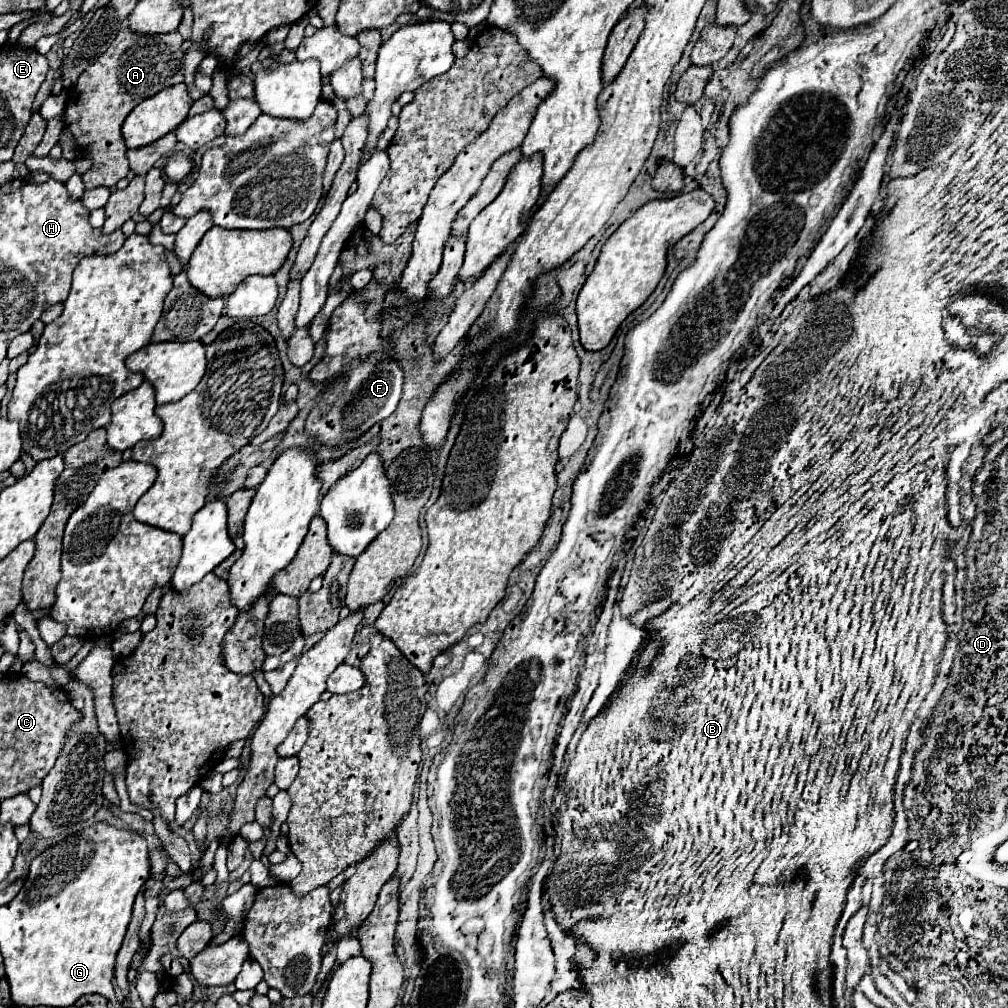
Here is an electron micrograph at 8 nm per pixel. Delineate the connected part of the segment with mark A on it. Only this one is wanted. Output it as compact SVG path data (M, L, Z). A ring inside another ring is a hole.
M123 29L119 37L109 45L109 49L97 57L79 77L79 95L73 93L63 111L63 125L77 143L79 149L91 159L91 169L81 175L85 189L95 189L99 185L113 187L129 171L127 147L121 137L121 125L125 117L143 99L153 97L163 87L183 81L181 71L181 51L183 37L173 31L165 35L139 35Z

